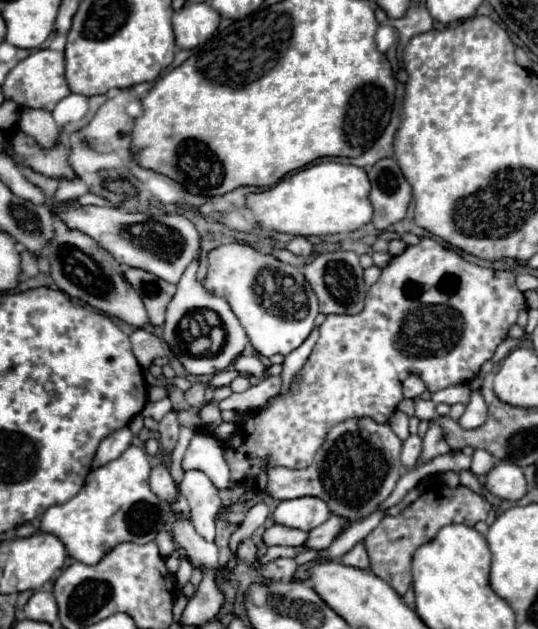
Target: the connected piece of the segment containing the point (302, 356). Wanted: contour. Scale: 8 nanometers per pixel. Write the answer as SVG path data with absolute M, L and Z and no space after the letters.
M314 329L314 331L308 335L308 339L306 339L298 349L294 349L292 353L286 355L282 363L284 371L284 386L280 391L282 395L288 391L294 373L297 373L303 367L304 363L306 363L306 359L308 359L308 355L310 355L310 351L312 351L312 347L314 347L316 341L318 341L318 329Z

